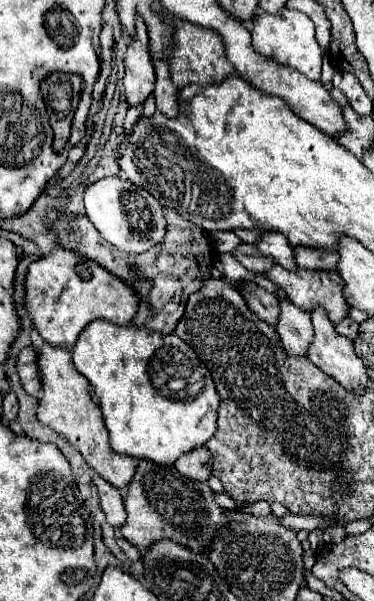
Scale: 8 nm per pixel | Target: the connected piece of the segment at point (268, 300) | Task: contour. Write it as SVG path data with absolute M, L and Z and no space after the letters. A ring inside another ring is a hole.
M247 281L245 283L245 299L247 299L247 305L251 307L251 311L259 319L263 319L265 323L269 323L273 327L277 325L277 321L279 321L279 301L273 293L267 293L265 289Z

